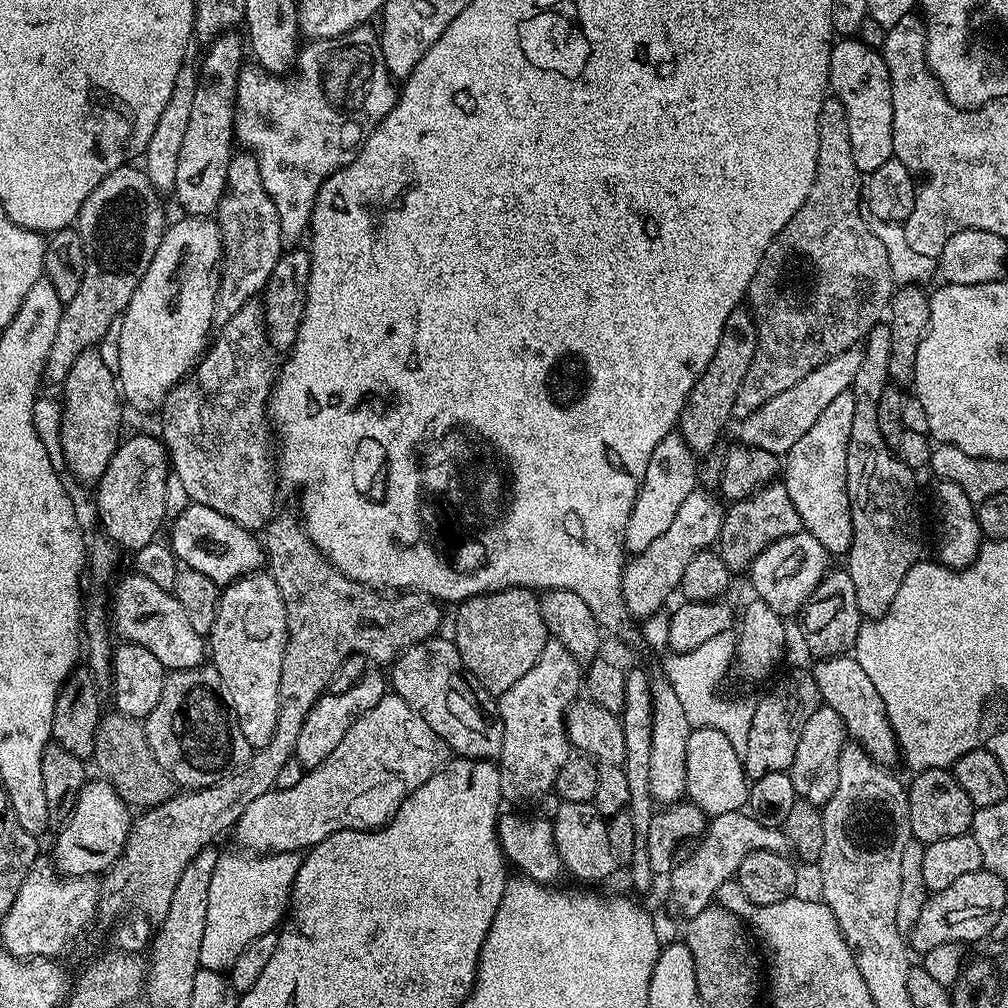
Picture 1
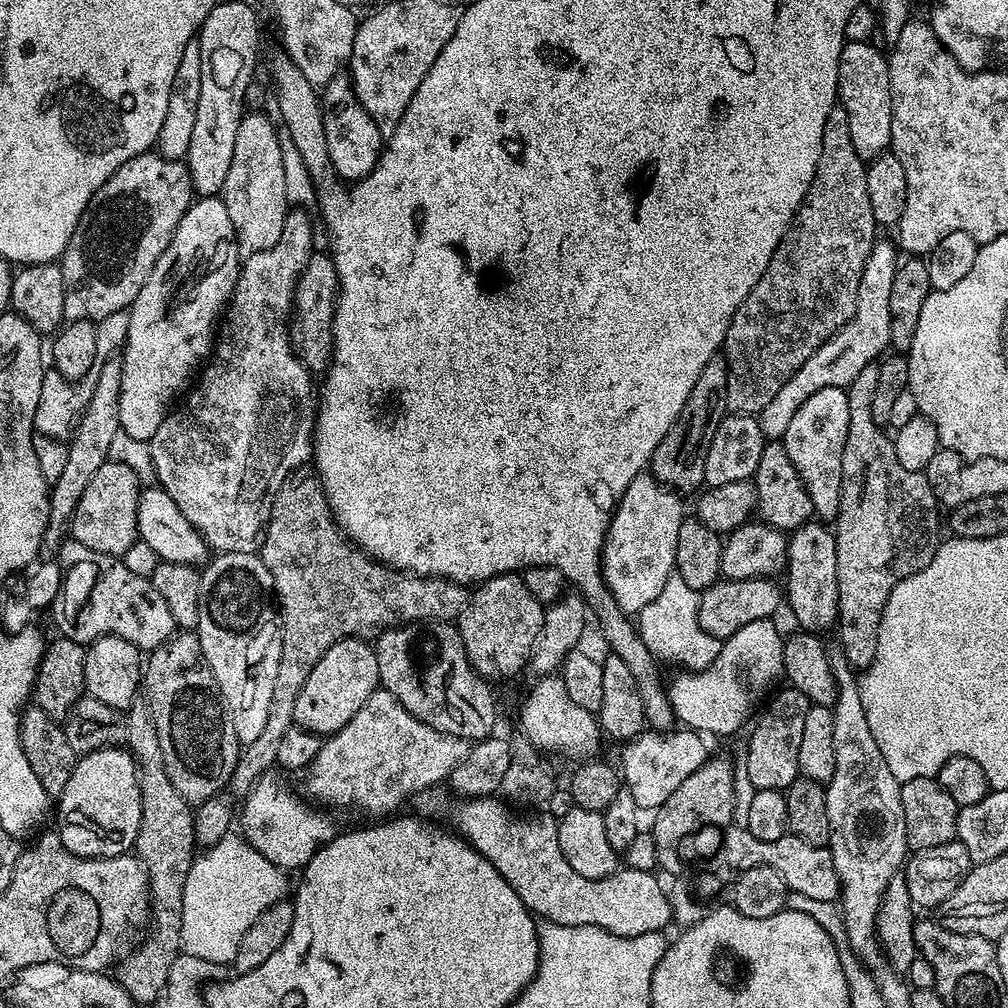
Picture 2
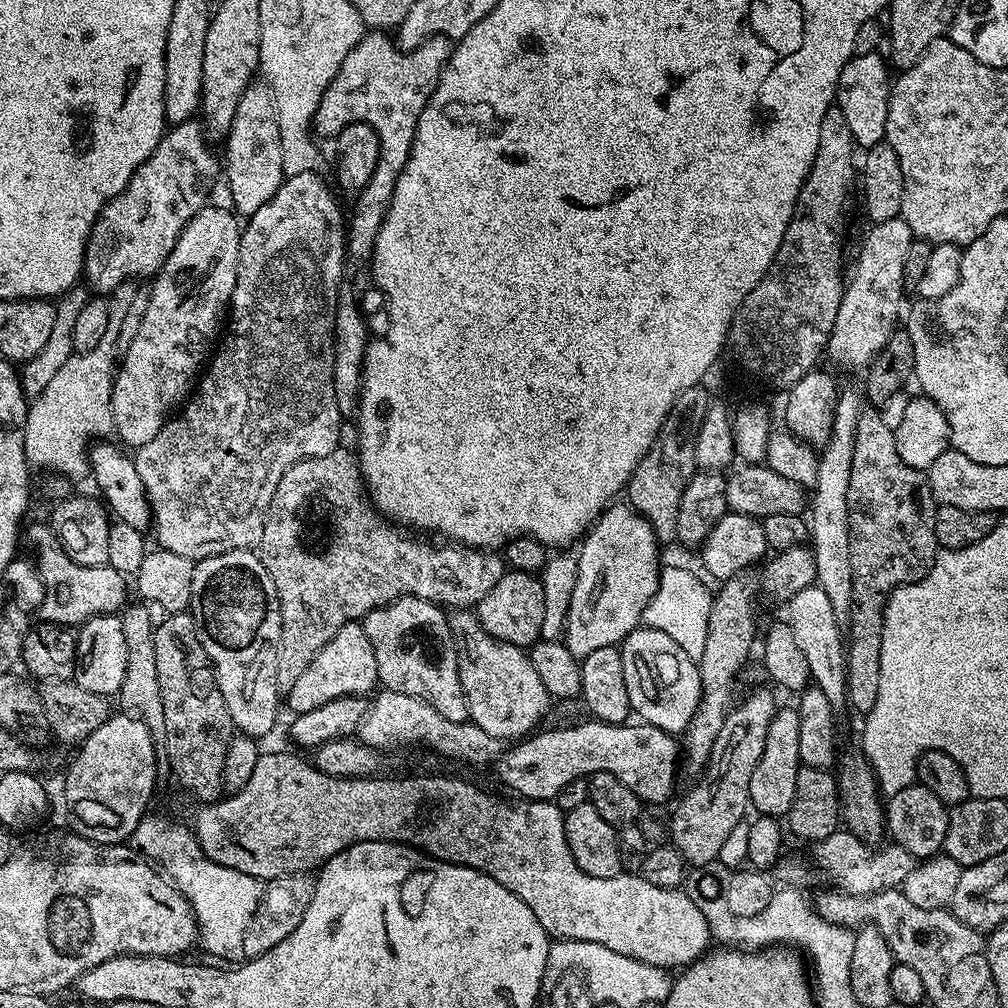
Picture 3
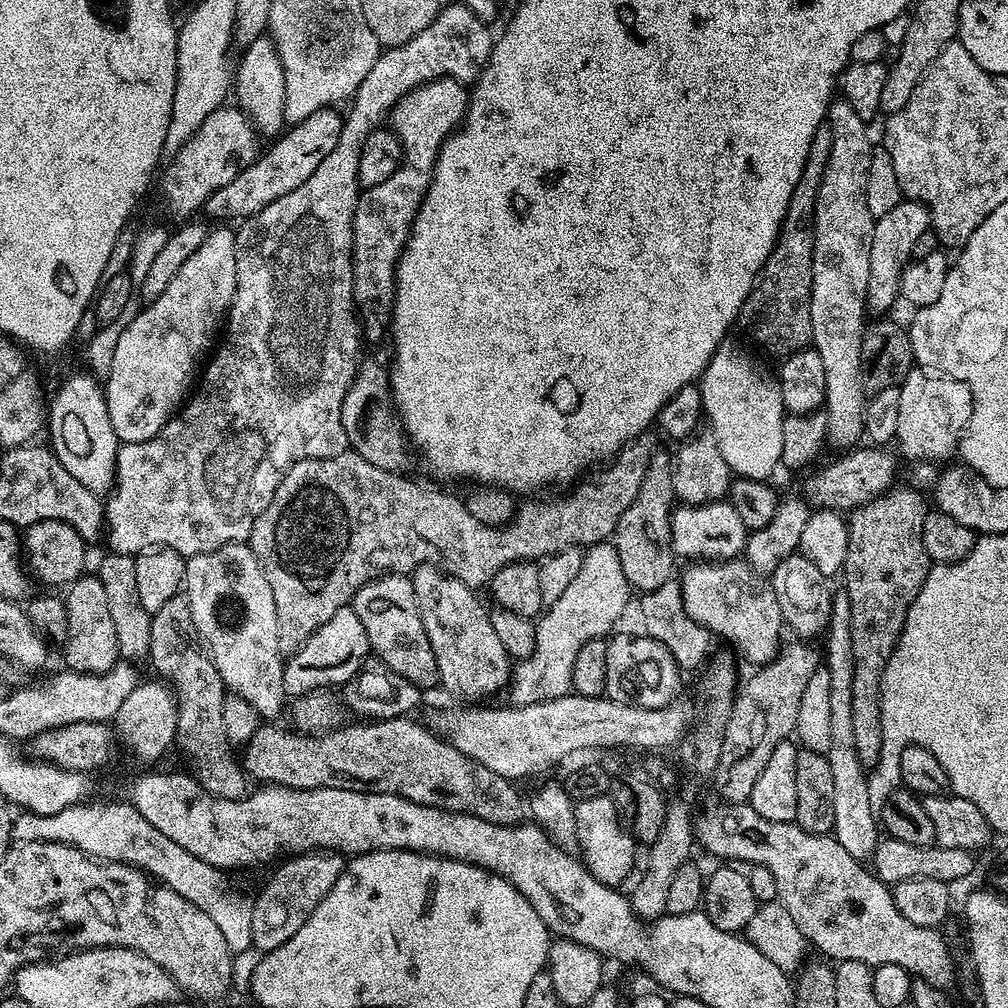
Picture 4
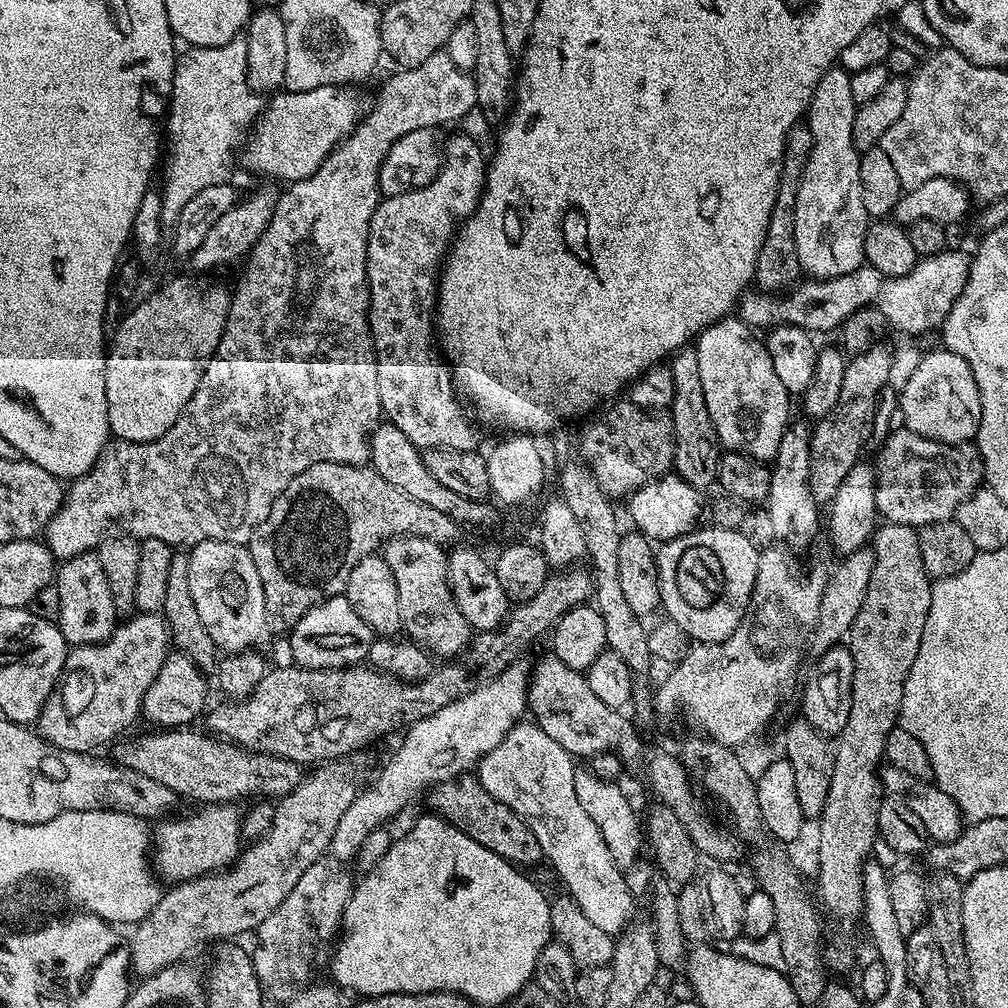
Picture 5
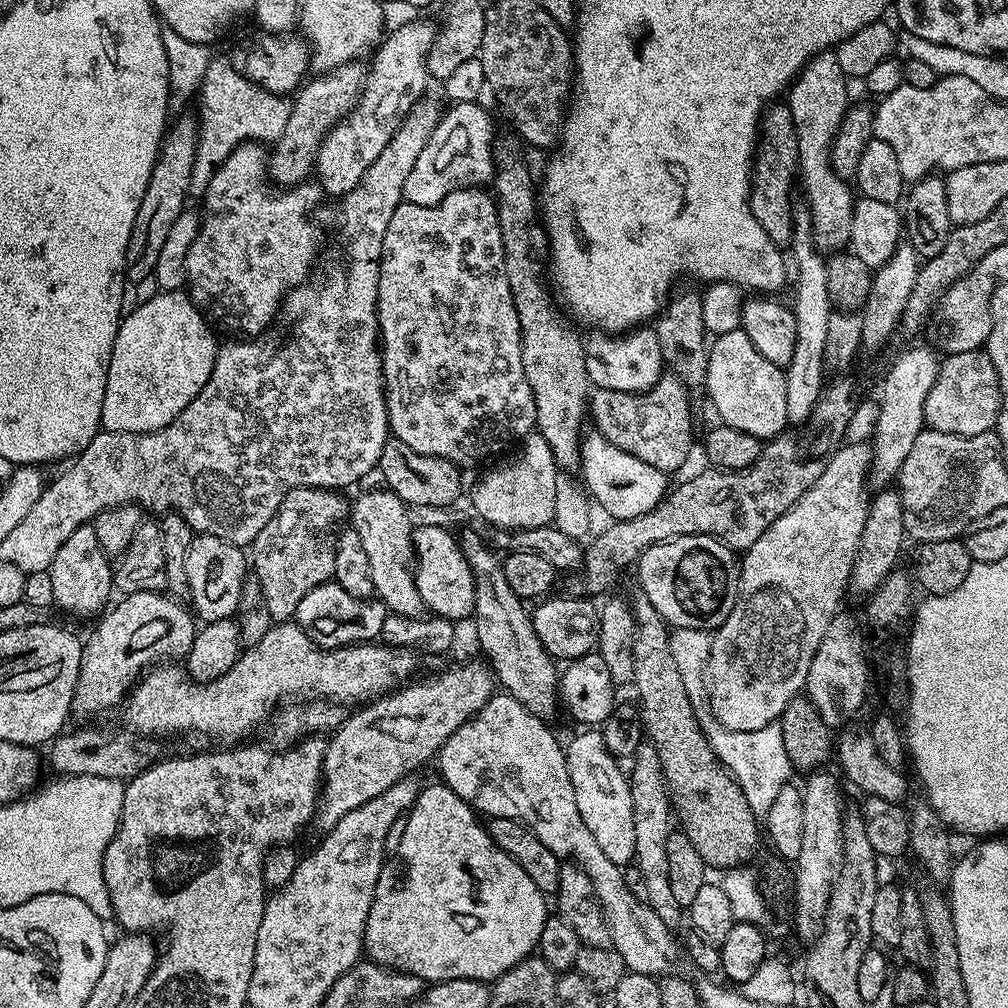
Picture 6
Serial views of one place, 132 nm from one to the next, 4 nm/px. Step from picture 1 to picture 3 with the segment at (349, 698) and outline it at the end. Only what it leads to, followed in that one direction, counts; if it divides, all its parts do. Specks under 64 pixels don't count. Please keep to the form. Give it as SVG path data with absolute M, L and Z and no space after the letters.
M363 623L347 624L314 654L310 666L302 670L302 675L294 686L286 693L286 708L289 713L315 710L326 702L334 702L336 698L347 696L364 696L378 684L378 662L374 662L374 646L370 646L370 638L366 638Z

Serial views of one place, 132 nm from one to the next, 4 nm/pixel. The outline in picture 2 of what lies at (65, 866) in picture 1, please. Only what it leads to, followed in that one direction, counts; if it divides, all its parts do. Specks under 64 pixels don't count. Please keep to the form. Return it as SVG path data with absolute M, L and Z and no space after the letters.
M120 746L100 748L92 753L81 755L70 774L70 782L66 782L66 790L62 790L62 794L58 797L58 804L60 804L60 825L58 825L58 831L62 838L62 846L66 846L66 850L86 858L110 858L111 856L122 856L131 853L138 838L138 826L142 822L142 798L140 797L140 787L138 786L136 759L132 757L131 752Z

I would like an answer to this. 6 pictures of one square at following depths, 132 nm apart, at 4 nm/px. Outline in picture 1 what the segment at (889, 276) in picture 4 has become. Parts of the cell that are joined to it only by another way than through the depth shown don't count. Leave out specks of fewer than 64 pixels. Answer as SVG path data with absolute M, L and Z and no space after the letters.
M859 347L848 348L842 354L826 361L822 366L810 370L802 382L794 382L790 390L782 390L782 394L774 394L770 402L762 402L754 414L743 417L739 421L740 436L739 443L749 444L751 448L761 448L770 450L777 454L786 454L818 422L818 417L822 415L822 410L838 398L838 394L849 391L854 382L854 374L858 374L858 366L862 366L862 351Z

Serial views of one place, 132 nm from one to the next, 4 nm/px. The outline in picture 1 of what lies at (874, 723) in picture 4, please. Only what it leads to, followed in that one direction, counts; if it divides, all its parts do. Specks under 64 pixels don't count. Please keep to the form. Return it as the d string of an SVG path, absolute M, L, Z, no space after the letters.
M881 322L873 326L862 341L862 366L858 366L858 374L854 374L850 389L854 394L854 422L850 426L850 442L846 454L848 497L852 515L852 541L850 550L846 553L846 570L850 574L850 582L854 582L854 598L858 602L861 617L869 621L877 620L886 614L886 610L890 610L890 602L894 602L894 594L898 594L902 578L906 578L908 571L921 559L920 508L916 505L917 473L900 461L893 445L885 442L882 430L878 430L878 398L882 398L882 390L890 386L889 370L890 330L887 323Z

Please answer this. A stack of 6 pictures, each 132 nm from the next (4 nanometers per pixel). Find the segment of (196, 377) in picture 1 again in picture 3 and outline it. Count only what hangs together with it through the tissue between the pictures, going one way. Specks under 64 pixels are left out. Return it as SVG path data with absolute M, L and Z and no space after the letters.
M303 172L287 177L274 194L274 198L270 198L266 206L262 206L247 219L241 229L236 285L232 291L232 302L226 316L226 327L223 329L222 339L215 351L211 353L194 391L189 395L183 407L165 422L162 430L158 430L158 434L154 434L150 442L146 442L146 446L135 449L134 459L138 478L142 478L142 486L146 490L146 498L152 508L151 527L156 528L155 543L174 554L182 554L182 558L197 561L227 552L255 549L262 538L264 518L268 515L268 507L274 498L274 490L278 490L278 482L282 482L282 474L286 474L286 470L299 460L318 458L322 454L330 454L335 448L341 447L342 417L333 388L333 354L335 352L337 295L344 280L342 276L344 260L346 261L346 212L345 209L344 212L340 209L340 204L332 193L333 185L331 183L328 185L322 177L320 172Z

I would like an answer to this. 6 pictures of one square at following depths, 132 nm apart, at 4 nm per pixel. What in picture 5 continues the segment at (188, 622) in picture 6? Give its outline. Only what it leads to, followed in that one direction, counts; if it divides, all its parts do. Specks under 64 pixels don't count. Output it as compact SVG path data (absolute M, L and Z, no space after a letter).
M140 612L129 615L125 620L128 620L125 624L124 621L117 623L101 644L81 644L69 651L67 671L61 675L56 687L48 693L44 705L40 707L38 731L46 742L62 750L92 752L99 749L96 748L99 744L111 745L117 738L123 737L136 716L138 720L142 698L146 690L150 690L150 682L158 678L158 670L162 670L170 651L170 637L163 615Z

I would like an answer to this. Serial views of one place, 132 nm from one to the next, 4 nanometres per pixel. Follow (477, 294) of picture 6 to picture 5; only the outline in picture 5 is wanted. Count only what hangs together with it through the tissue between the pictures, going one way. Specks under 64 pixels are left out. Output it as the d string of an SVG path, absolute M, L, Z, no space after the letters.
M452 136L445 144L443 141L442 167L436 177L424 188L381 199L370 218L366 246L368 325L376 351L380 410L387 423L398 426L421 450L477 447L477 425L452 383L449 365L434 347L433 312L442 261L458 225L480 204L485 179L486 156L480 153L475 138Z

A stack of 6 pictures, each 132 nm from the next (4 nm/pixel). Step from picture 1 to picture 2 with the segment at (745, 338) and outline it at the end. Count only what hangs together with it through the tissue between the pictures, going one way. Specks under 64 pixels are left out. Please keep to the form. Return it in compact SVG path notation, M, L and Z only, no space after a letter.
M723 355L712 356L710 362L702 366L702 374L698 374L698 382L694 382L694 390L690 390L690 398L686 398L686 406L682 406L674 426L666 430L666 438L662 438L662 442L658 442L654 450L650 461L652 475L659 484L665 484L677 494L695 493L704 484L706 450L710 450L714 430L718 430L729 411L726 398L727 377L728 367Z

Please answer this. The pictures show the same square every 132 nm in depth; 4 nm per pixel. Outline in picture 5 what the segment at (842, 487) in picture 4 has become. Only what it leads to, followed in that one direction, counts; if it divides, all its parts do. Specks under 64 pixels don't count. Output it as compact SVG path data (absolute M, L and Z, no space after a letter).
M897 426L889 431L879 449L880 457L874 460L876 470L876 510L887 523L905 524L917 530L927 524L951 520L958 506L966 502L984 484L984 463L975 443L943 444L922 438L908 428Z

